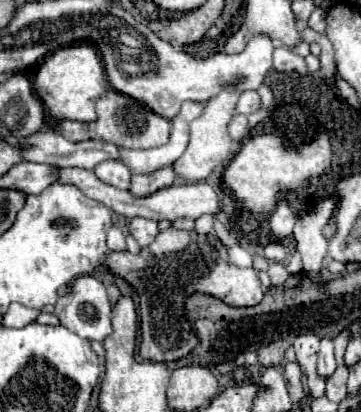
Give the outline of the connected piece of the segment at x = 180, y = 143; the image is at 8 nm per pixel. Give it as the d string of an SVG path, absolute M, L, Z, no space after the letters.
M184 104L180 114L172 118L172 130L170 140L164 146L152 148L152 150L126 150L120 148L120 160L132 174L154 174L160 168L172 166L174 160L178 160L188 144L188 124L200 116L204 104Z

